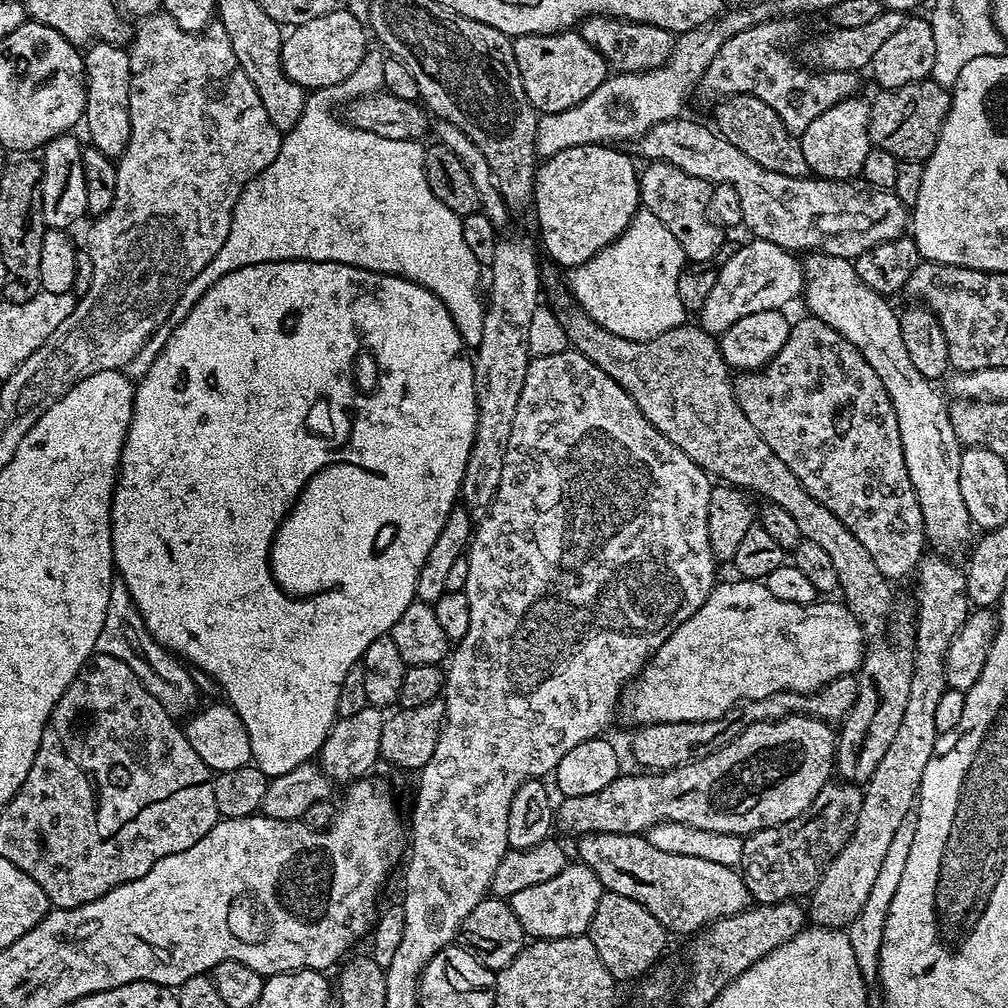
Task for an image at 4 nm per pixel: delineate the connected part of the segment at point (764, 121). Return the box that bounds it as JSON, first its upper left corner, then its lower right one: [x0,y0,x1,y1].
[715,94,809,178]

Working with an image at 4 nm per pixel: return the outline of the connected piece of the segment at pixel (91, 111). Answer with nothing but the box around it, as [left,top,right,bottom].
[83,44,130,159]

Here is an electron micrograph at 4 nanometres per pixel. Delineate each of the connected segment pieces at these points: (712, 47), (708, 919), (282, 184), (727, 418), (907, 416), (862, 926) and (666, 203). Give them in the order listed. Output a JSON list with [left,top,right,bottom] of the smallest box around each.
[[536,4,774,158],[575,832,750,934],[161,50,486,350],[540,267,894,637],[802,252,974,553],[846,815,916,986],[639,160,726,261]]

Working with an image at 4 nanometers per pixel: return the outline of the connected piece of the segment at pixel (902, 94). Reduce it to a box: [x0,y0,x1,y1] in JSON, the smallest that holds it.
[868,78,952,160]

